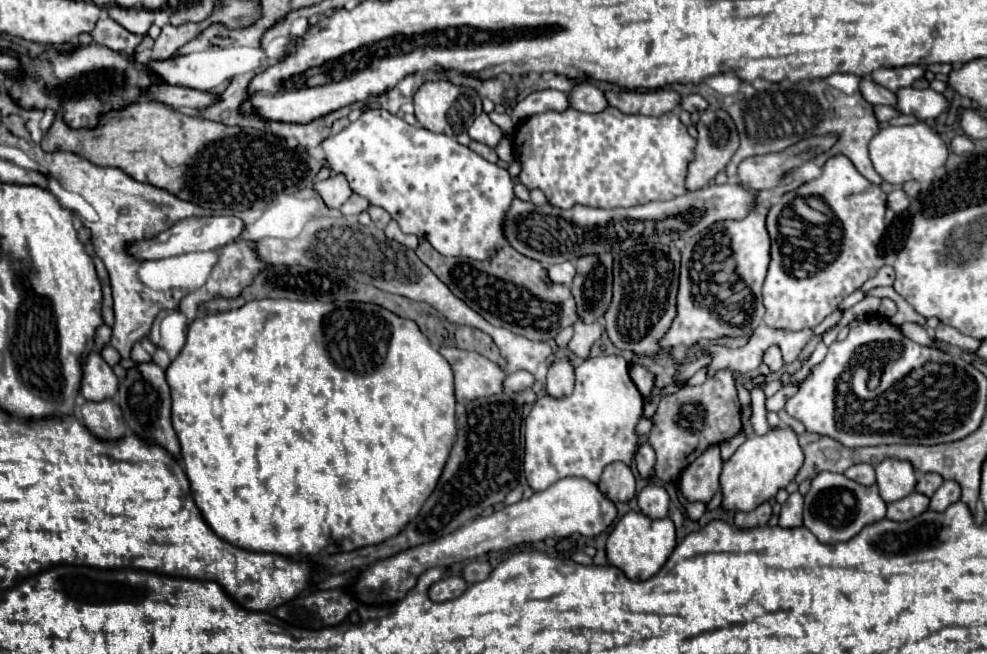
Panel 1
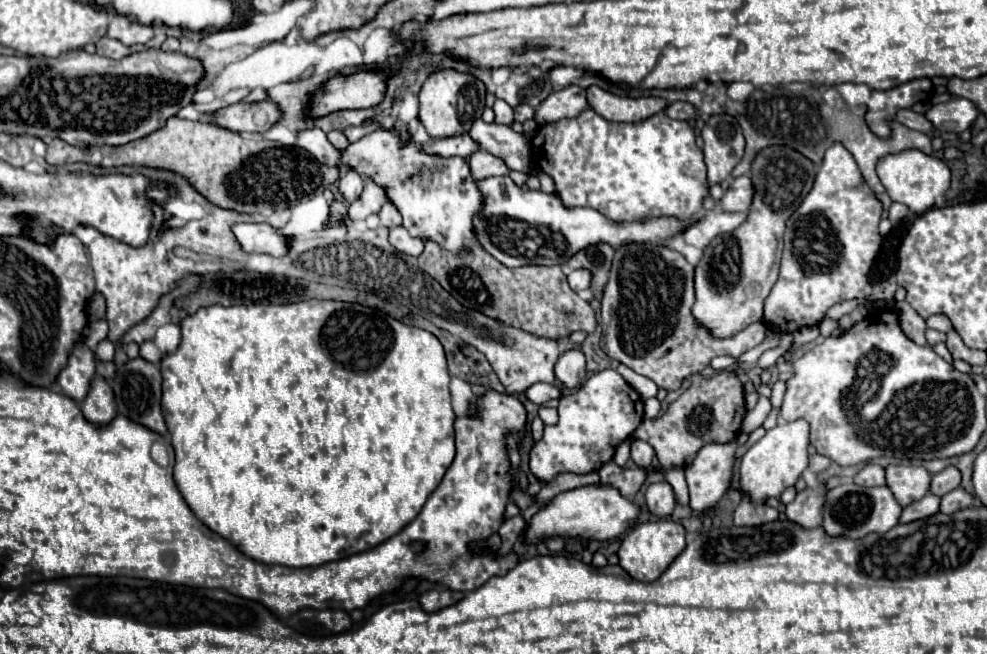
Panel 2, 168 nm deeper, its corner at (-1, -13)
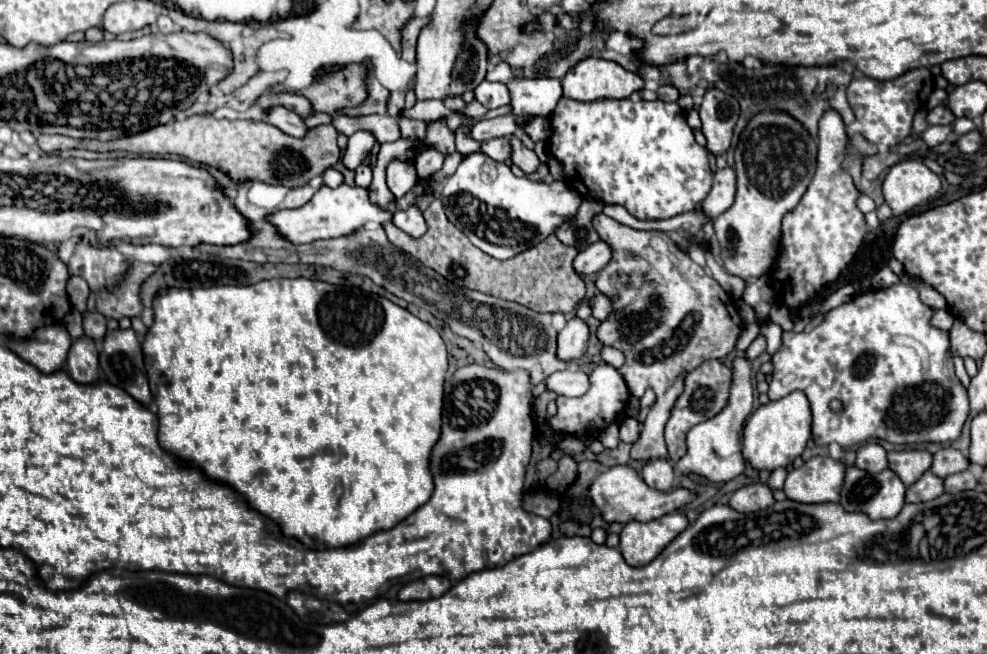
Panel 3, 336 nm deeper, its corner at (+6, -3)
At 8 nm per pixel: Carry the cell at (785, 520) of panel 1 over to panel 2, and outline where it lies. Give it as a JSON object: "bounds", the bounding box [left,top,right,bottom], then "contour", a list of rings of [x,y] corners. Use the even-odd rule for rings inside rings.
{"bounds":[787,482,825,528],"contour":[[[817,482],[815,486],[807,486],[797,492],[795,500],[787,504],[787,518],[801,524],[803,528],[817,528],[823,524],[823,498],[825,498],[825,482]]]}

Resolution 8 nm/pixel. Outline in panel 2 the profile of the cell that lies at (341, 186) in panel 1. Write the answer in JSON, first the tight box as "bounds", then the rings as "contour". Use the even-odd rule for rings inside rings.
{"bounds":[339,170,363,204],"contour":[[[349,170],[347,176],[343,176],[339,180],[339,190],[345,196],[345,202],[351,204],[363,192],[363,178],[359,174],[355,174],[355,170]]]}

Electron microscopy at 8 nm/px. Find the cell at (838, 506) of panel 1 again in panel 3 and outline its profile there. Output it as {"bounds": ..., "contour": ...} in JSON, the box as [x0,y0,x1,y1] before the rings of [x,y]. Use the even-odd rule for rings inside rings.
{"bounds":[840,466,906,520],"contour":[[[850,466],[844,476],[844,484],[840,488],[840,506],[846,512],[862,512],[870,520],[882,520],[882,518],[894,518],[902,506],[904,506],[904,492],[906,486],[900,482],[900,478],[892,470],[884,470],[878,474],[868,474],[856,466]]]}

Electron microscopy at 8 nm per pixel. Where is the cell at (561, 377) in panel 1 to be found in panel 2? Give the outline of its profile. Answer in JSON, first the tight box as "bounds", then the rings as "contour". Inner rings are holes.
{"bounds":[555,348,587,388],"contour":[[[569,348],[559,356],[559,360],[555,364],[555,376],[565,388],[575,388],[581,384],[581,380],[587,374],[585,364],[587,364],[587,360],[585,360],[583,350]]]}

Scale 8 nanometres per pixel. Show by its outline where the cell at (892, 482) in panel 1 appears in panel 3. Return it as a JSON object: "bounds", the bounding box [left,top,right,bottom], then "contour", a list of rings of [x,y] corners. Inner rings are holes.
{"bounds":[888,450,932,484],"contour":[[[926,450],[888,452],[888,468],[906,484],[914,484],[932,464],[932,454]]]}

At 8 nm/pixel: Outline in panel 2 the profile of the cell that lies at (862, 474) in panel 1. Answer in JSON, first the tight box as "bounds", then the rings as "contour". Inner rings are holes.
{"bounds":[853,464,885,486],"contour":[[[865,464],[865,468],[853,478],[859,486],[883,486],[885,484],[885,468],[877,464]]]}

